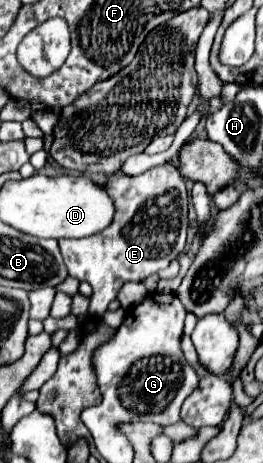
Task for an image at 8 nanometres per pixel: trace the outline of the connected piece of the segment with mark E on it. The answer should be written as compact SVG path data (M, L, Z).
M169 162L139 176L111 176L105 188L115 200L115 220L111 228L99 236L59 240L69 276L87 280L93 286L89 312L97 318L107 312L109 302L117 298L125 282L143 282L147 276L167 268L169 262L183 252L189 228L185 180Z

